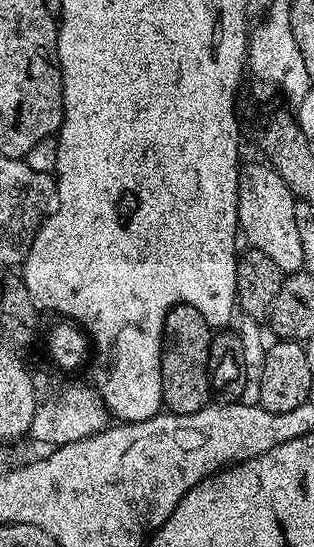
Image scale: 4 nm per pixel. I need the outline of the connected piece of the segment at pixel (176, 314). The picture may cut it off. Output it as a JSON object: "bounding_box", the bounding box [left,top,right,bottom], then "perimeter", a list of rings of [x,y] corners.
{"bounding_box":[161,305,212,415],"perimeter":[[[174,305],[165,315],[161,359],[161,387],[164,406],[172,413],[189,415],[201,411],[212,400],[209,383],[209,355],[212,327],[192,305]]]}

